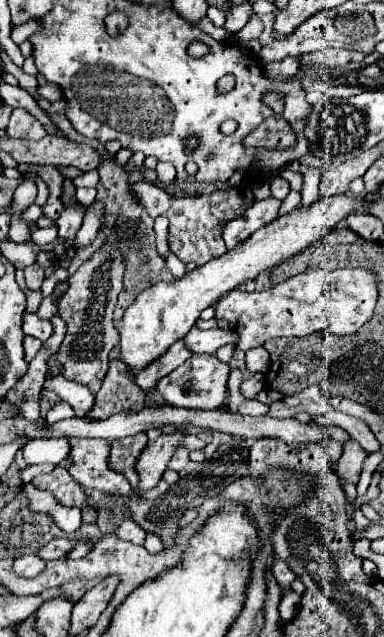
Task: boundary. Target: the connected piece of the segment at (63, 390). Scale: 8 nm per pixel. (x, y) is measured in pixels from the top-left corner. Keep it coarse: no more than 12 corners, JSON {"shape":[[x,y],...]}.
{"shape":[[48,375],[44,387],[68,401],[76,415],[86,415],[94,395],[62,375]]}

